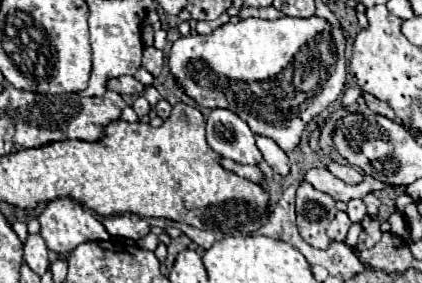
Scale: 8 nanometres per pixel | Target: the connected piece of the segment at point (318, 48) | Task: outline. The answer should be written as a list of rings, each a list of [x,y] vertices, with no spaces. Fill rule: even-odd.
[[[311,16],[311,18],[281,18],[281,20],[261,20],[261,18],[247,18],[247,20],[241,20],[237,24],[233,22],[227,22],[223,26],[219,26],[213,34],[207,34],[207,36],[199,36],[199,34],[189,34],[189,36],[181,36],[175,40],[171,52],[169,52],[169,70],[171,74],[175,76],[177,84],[183,88],[183,92],[193,98],[199,106],[203,108],[227,108],[231,112],[235,112],[237,116],[241,116],[241,120],[245,120],[249,124],[249,128],[253,130],[253,134],[261,134],[261,136],[267,136],[271,140],[275,140],[279,144],[281,150],[293,150],[297,144],[299,144],[299,138],[305,130],[305,124],[317,116],[321,110],[325,110],[331,102],[337,100],[337,96],[345,90],[345,38],[343,38],[343,30],[341,28],[333,28],[329,22],[325,22],[323,18],[317,18],[317,16]],[[303,48],[303,90],[297,88],[293,84],[293,76],[297,74],[297,66],[295,66],[295,54]]]

